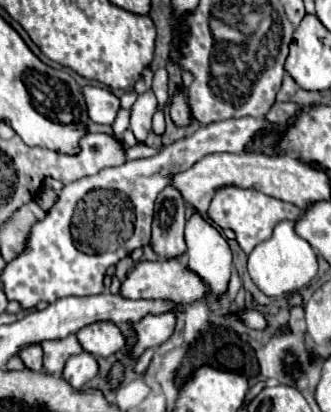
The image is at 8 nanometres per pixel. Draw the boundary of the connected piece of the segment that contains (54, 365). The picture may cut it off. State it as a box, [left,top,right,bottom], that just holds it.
[41,335,83,377]

